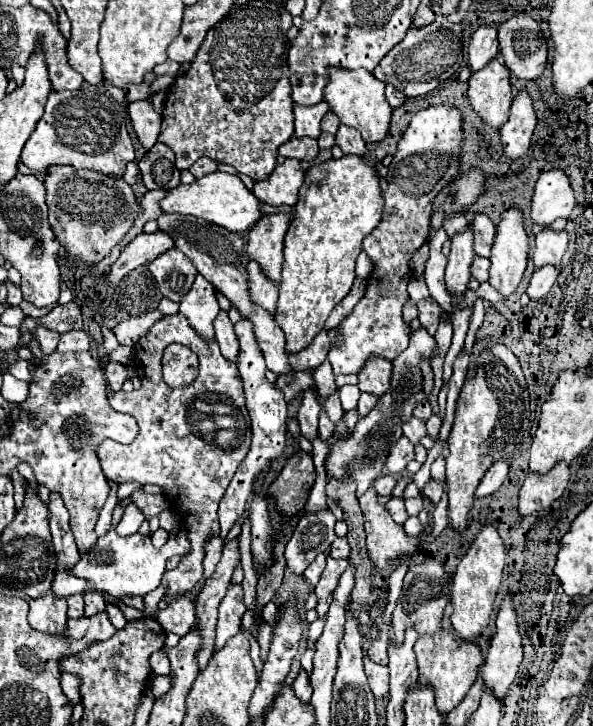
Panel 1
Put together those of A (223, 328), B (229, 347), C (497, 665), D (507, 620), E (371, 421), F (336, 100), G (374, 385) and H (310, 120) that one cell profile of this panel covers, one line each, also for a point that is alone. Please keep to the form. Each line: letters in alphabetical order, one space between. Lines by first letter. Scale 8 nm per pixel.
A B
C D
E
F
G
H

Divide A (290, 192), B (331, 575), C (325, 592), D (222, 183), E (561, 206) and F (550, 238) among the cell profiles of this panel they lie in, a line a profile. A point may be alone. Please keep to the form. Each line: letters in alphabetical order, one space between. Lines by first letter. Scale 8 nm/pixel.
A
B C
D
E
F

